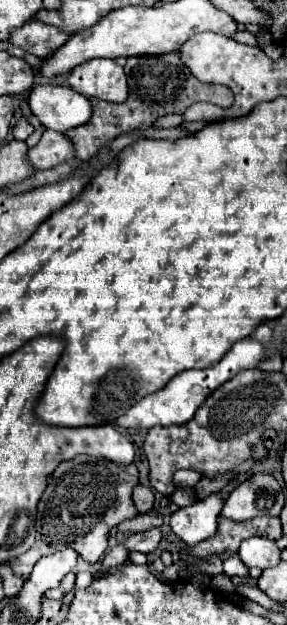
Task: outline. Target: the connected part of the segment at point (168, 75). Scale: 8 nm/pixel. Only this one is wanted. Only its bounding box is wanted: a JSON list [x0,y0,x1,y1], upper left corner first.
[64,53,234,161]

